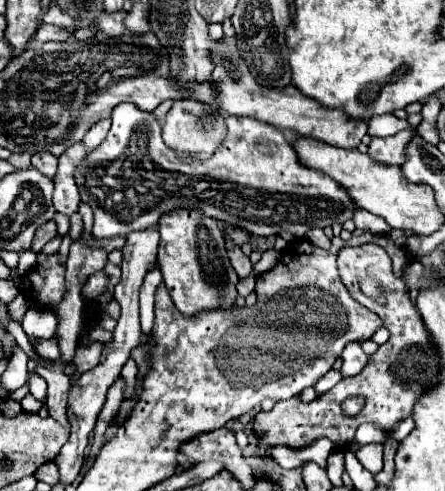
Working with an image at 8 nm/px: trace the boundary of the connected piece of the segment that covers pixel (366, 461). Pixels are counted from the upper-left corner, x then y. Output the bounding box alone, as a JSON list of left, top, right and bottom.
[346,439,382,475]

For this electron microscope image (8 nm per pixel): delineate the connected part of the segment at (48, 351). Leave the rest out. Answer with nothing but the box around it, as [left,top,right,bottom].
[36,339,60,359]

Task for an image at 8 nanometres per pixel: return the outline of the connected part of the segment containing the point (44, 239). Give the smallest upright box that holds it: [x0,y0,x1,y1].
[30,221,56,253]

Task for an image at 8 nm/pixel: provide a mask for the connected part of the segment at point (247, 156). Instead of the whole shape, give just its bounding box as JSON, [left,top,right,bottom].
[74,103,354,239]

